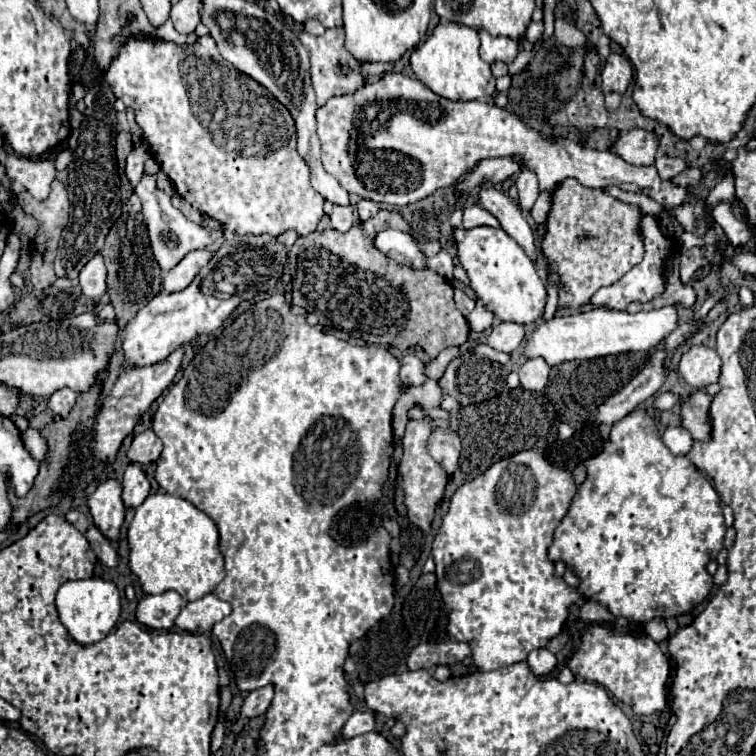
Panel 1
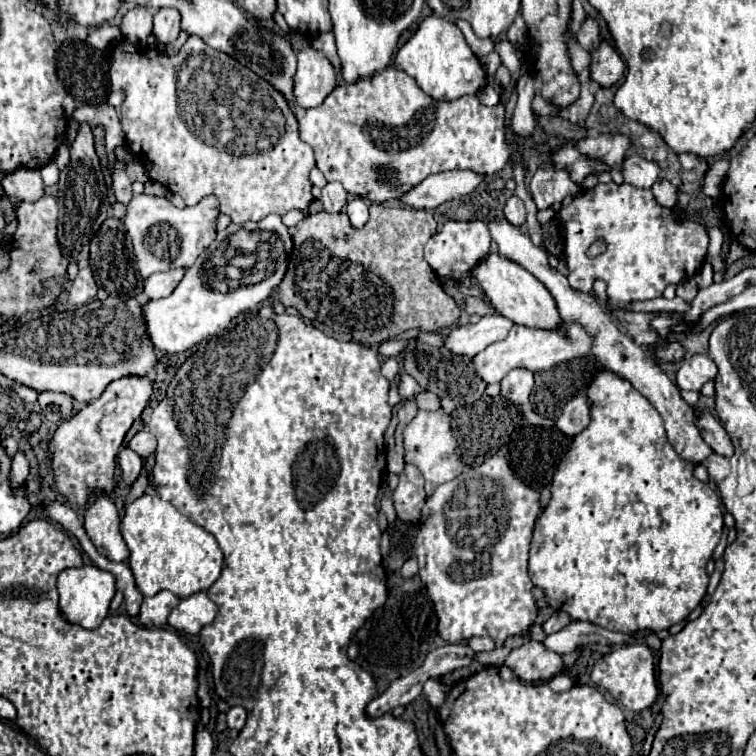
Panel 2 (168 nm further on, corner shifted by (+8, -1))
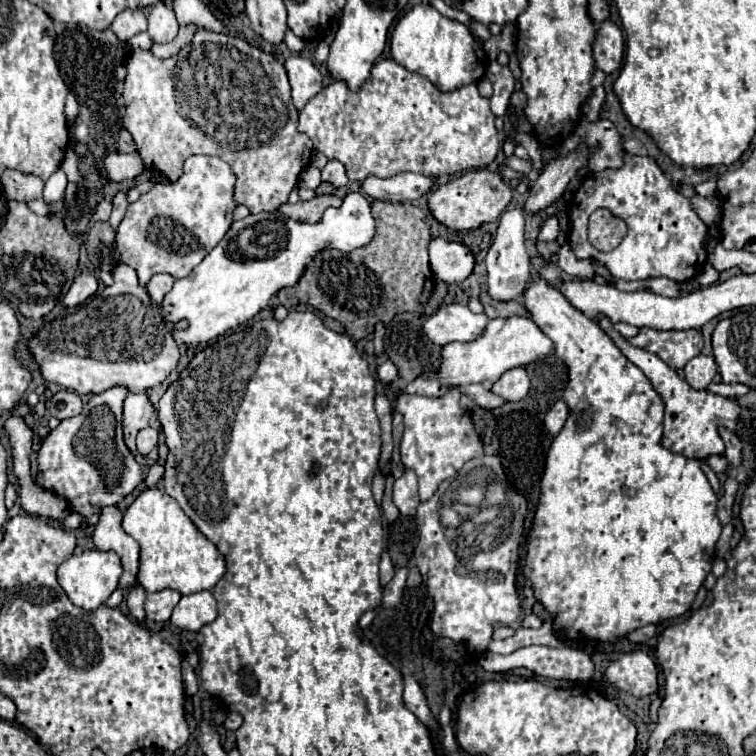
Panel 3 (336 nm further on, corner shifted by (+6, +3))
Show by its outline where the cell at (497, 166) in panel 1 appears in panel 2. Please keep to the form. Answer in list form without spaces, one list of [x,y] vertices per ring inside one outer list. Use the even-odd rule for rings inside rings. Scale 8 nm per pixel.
[[[445,171],[439,175],[429,175],[423,179],[423,183],[407,191],[407,195],[403,195],[399,201],[415,209],[435,209],[443,201],[471,193],[481,181],[483,175],[473,171]]]

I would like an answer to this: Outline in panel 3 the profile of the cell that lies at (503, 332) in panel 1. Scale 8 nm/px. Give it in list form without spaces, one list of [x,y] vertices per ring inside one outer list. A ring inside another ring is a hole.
[[[453,303],[441,305],[441,309],[425,321],[423,331],[437,345],[447,345],[453,341],[471,343],[483,335],[487,323],[489,317],[485,313],[475,315],[465,305]]]

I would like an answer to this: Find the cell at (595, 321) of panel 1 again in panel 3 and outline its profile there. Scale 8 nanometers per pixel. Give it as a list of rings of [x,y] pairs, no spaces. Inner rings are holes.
[[[507,317],[507,319],[491,319],[485,335],[473,343],[449,343],[443,347],[443,367],[439,373],[423,375],[435,377],[443,385],[469,385],[481,383],[485,379],[497,381],[507,369],[523,367],[535,361],[543,361],[555,351],[553,341],[529,319],[529,317]]]

